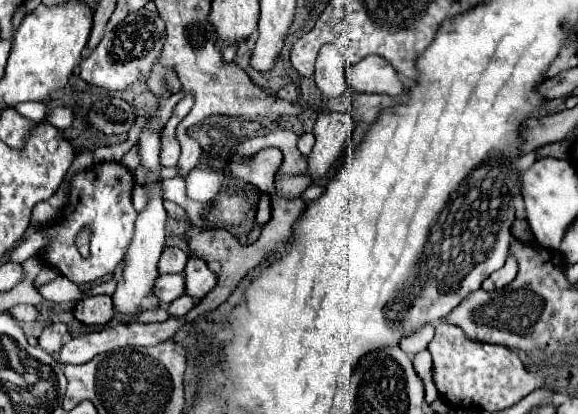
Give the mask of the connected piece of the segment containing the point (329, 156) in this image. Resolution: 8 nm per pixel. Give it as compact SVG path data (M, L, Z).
M349 113L319 115L313 127L315 147L307 157L307 175L311 179L325 177L329 169L335 165L335 161L343 159L351 133L353 133L353 123Z

